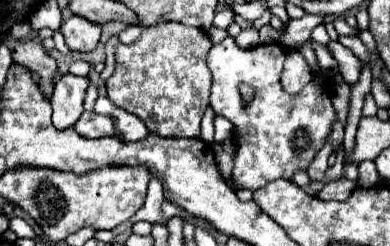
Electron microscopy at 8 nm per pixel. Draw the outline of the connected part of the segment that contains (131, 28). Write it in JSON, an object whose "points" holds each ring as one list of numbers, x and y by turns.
{"points":[[127,25,121,33,119,33,119,39,123,41,123,43,133,43,135,39,139,39,139,35,141,35,141,27,139,25]]}

